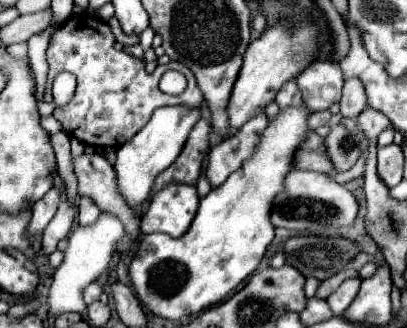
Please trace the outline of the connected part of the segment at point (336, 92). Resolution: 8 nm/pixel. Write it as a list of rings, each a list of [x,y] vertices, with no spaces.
[[[317,60],[297,76],[297,86],[303,94],[307,108],[327,110],[331,104],[339,102],[343,90],[343,76],[339,64],[329,60]]]

